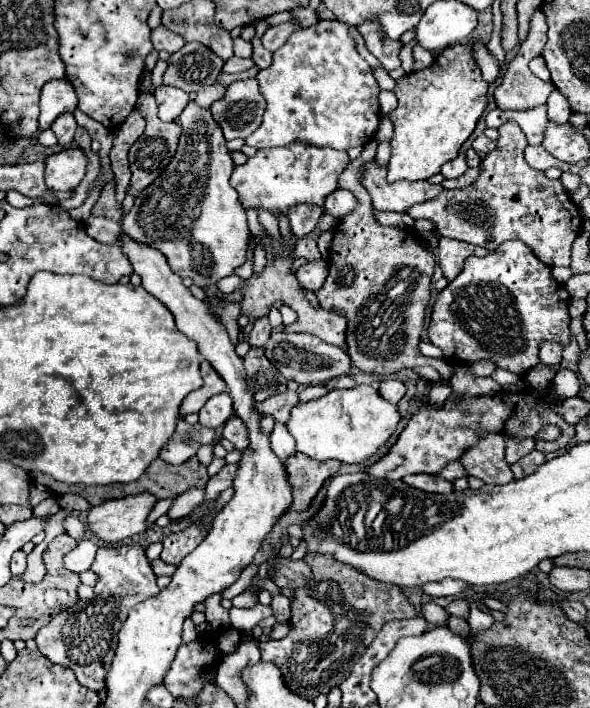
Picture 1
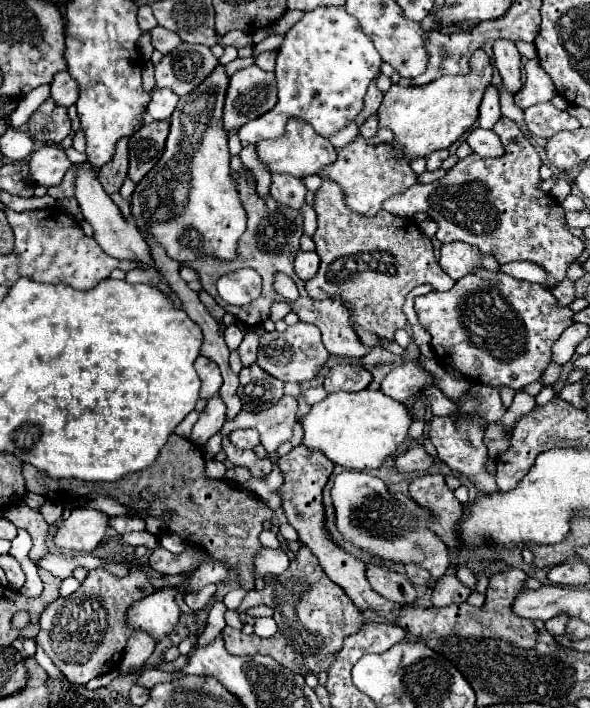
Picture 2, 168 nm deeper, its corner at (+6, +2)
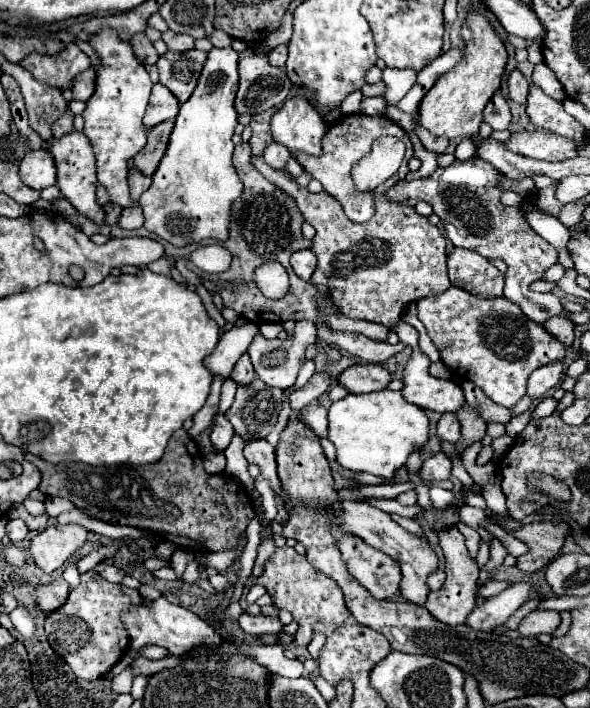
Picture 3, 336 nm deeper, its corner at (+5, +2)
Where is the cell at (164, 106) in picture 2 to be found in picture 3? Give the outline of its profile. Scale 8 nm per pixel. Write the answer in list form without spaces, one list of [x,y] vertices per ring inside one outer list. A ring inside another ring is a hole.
[[[160,82],[154,84],[150,102],[148,102],[148,110],[144,116],[144,126],[154,128],[160,122],[174,120],[178,116],[178,108],[180,108],[180,102],[174,98],[174,94]]]

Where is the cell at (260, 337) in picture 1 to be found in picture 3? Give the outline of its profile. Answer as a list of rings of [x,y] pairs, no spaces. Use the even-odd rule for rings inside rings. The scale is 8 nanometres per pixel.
[[[244,354],[244,358],[240,358],[240,362],[234,366],[230,380],[234,380],[238,386],[248,386],[254,380],[254,370],[252,370],[252,362],[248,358],[248,354]]]

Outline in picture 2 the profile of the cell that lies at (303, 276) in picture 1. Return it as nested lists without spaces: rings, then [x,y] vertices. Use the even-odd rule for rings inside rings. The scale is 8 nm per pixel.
[[[297,252],[297,258],[295,258],[295,274],[301,278],[301,280],[311,280],[317,270],[319,270],[319,256],[315,252]]]

